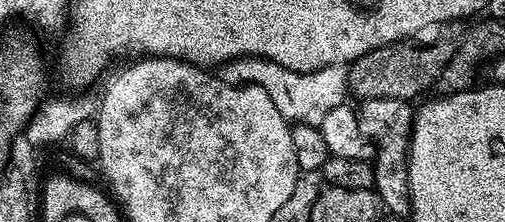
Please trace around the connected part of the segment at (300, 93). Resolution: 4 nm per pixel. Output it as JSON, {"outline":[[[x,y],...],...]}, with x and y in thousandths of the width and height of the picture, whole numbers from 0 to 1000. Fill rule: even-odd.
{"outline":[[[479,252],[471,270],[453,270],[430,311],[428,338],[434,360],[453,378],[505,378],[515,387],[539,441],[547,495],[576,563],[620,559],[636,568],[642,527],[665,477],[687,464],[689,302],[683,288],[665,297],[642,297],[634,315],[616,324],[588,324],[570,315],[570,297],[554,297],[537,270],[525,270],[521,252]]]}

